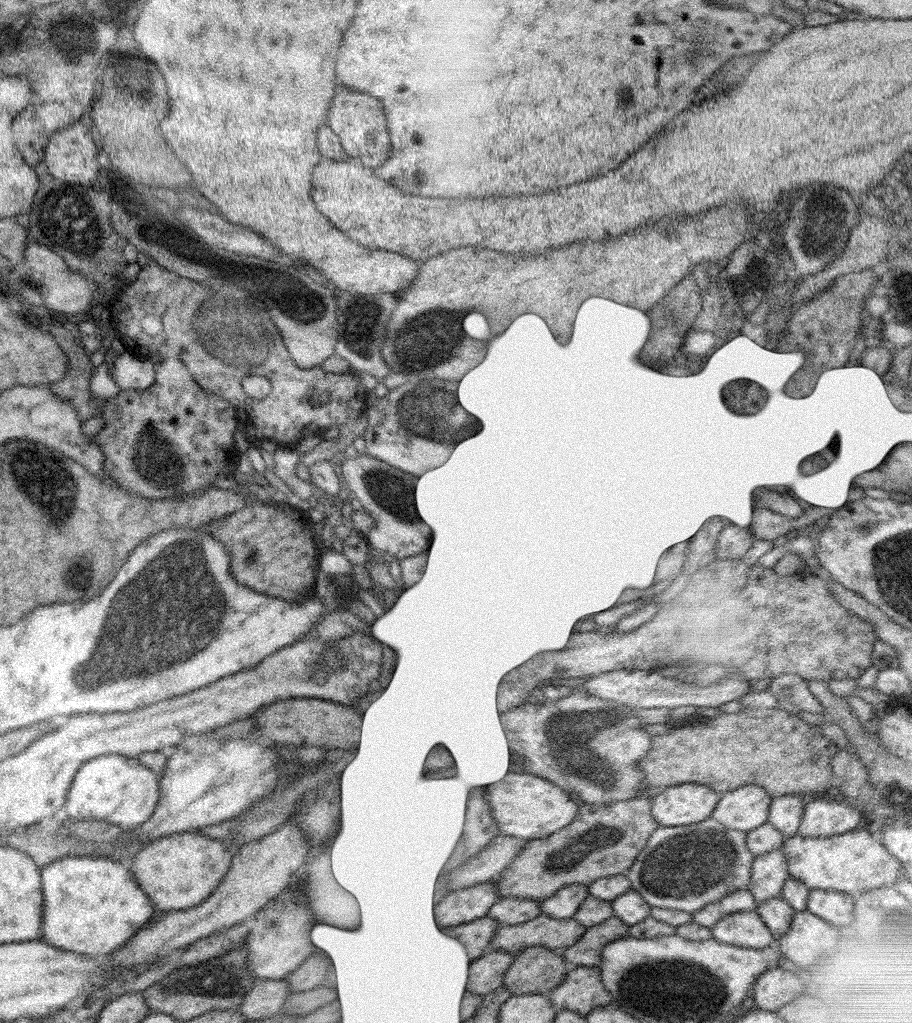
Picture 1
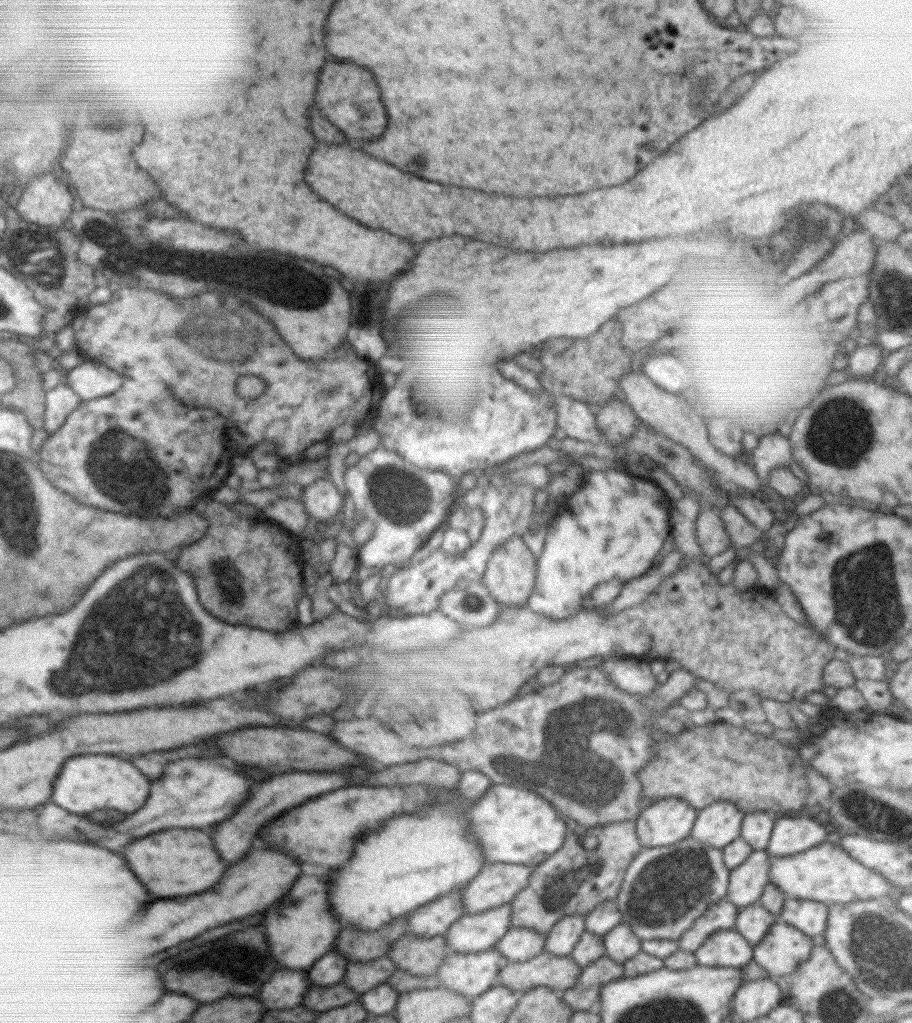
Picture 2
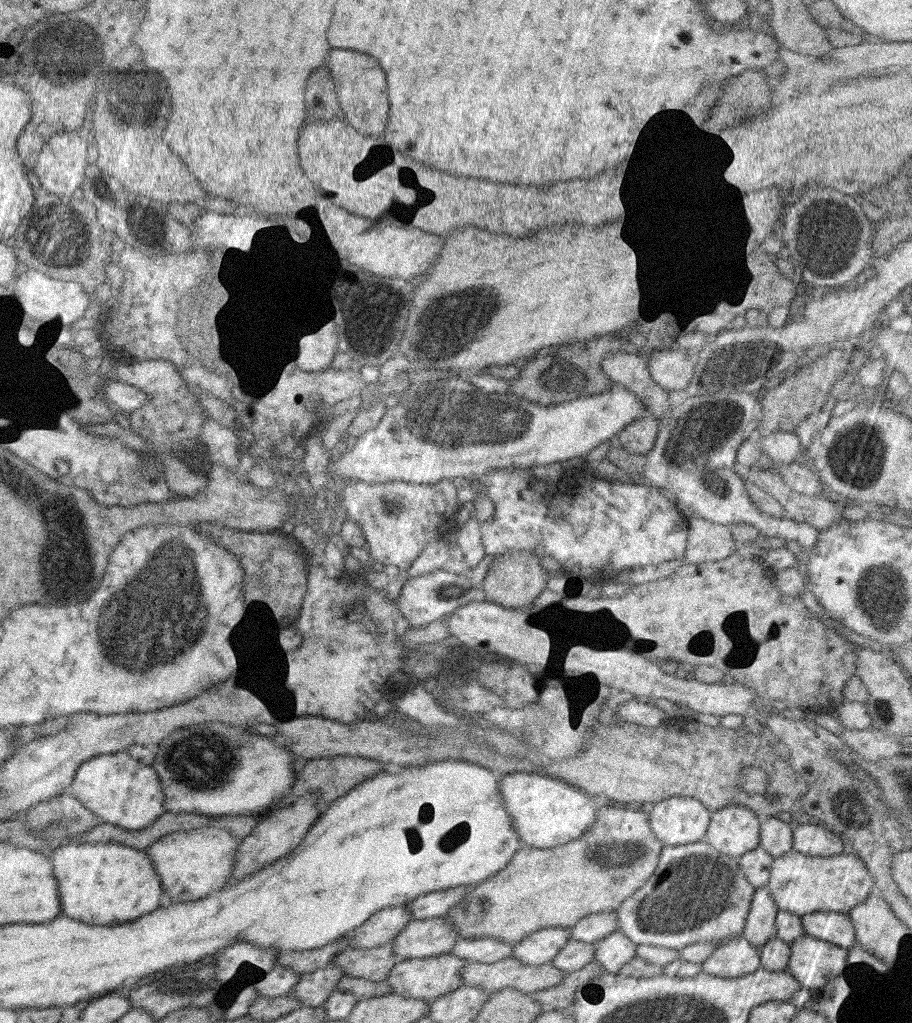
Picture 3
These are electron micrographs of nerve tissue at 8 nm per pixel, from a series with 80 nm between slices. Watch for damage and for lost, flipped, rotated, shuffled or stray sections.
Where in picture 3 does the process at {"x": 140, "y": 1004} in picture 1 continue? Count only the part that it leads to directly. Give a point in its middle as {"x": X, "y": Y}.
{"x": 109, "y": 1008}

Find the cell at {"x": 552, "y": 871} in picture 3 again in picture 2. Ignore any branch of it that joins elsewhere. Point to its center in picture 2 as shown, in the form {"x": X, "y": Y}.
{"x": 591, "y": 866}

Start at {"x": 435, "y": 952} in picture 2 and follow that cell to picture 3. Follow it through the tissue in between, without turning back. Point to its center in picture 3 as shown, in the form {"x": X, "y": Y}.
{"x": 374, "y": 964}

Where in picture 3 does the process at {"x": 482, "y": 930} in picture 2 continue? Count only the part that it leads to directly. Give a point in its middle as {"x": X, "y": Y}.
{"x": 422, "y": 938}

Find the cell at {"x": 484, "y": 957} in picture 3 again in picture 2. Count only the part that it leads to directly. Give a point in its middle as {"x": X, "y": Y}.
{"x": 518, "y": 945}

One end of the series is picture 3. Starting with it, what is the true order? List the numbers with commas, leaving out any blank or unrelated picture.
3, 1, 2

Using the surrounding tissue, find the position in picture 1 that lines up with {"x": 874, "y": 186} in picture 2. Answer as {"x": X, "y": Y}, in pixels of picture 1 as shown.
{"x": 879, "y": 173}

